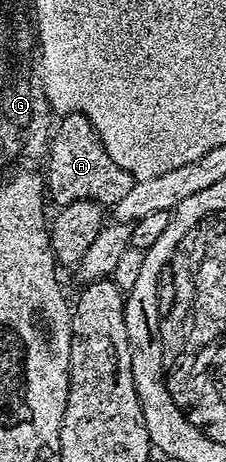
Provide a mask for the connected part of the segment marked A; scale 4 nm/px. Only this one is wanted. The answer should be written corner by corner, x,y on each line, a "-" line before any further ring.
72,111
70,115
63,115
60,126
60,134
53,145
52,164
44,172
43,178
47,184
47,195
57,205
74,203
75,201
91,201
102,205
112,205
119,202
126,193
133,188
134,177
127,173
127,169
119,169
115,161
107,153
105,146
101,144
101,138
91,125
86,115
80,115
78,111

